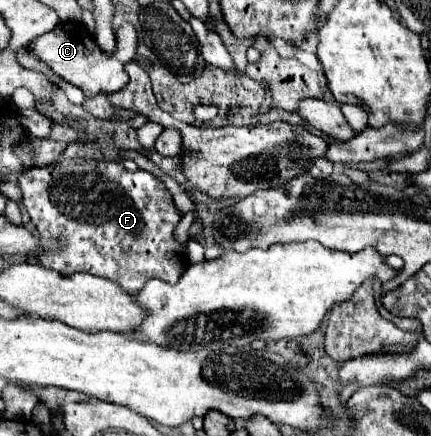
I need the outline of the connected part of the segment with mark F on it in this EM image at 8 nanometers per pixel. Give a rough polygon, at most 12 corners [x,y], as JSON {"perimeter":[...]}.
{"perimeter":[[61,160],[17,176],[37,262],[137,294],[173,284],[181,216],[147,170]]}

